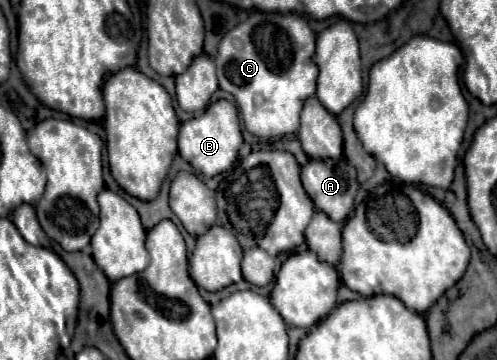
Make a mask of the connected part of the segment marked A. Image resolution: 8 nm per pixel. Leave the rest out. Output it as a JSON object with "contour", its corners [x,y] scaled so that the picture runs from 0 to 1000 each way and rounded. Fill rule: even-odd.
{"contour":[[[692,439],[680,444],[624,444],[612,467],[608,467],[608,511],[616,539],[624,544],[624,556],[632,561],[632,572],[648,589],[656,589],[672,617],[688,622],[708,572],[712,572],[712,544],[720,533],[720,500],[716,500],[716,472],[712,461],[704,461]]]}

